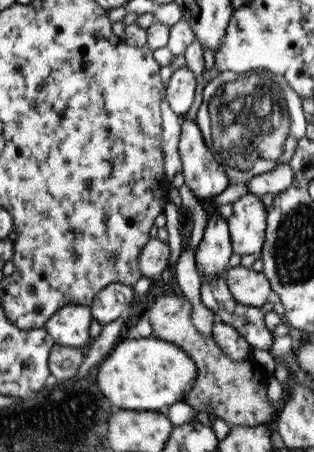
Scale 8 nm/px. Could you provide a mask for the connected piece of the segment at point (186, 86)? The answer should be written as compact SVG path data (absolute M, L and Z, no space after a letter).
M180 68L172 71L165 87L165 99L168 106L177 115L183 115L190 108L194 88L196 88L196 78L190 70Z

